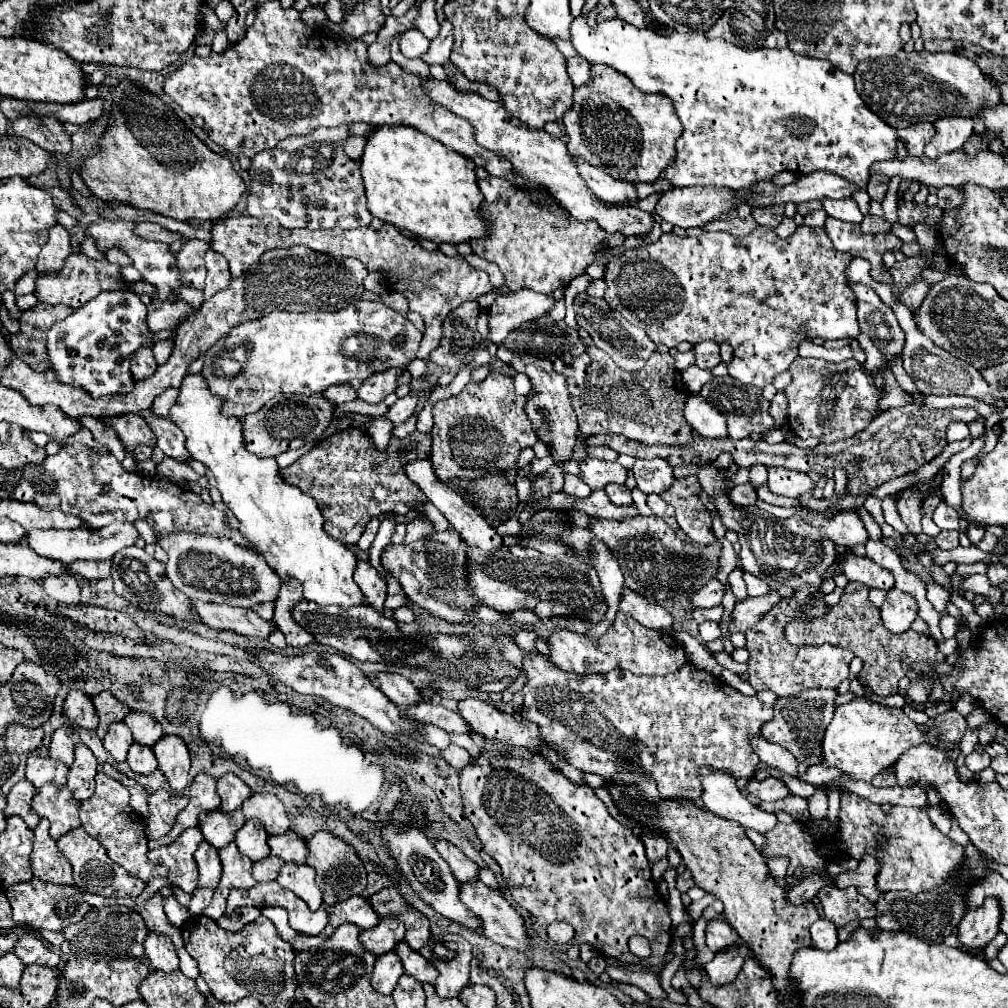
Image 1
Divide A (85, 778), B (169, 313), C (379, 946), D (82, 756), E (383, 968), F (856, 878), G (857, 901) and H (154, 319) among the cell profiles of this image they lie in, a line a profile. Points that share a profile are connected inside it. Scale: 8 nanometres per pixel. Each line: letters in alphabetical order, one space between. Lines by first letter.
A D
B H
C
E
F
G

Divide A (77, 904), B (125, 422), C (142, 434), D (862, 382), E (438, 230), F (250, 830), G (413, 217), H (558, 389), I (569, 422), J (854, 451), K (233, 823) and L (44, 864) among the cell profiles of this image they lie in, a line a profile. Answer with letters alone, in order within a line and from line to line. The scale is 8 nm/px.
A
B C
D
E G
F
H I
J
K
L

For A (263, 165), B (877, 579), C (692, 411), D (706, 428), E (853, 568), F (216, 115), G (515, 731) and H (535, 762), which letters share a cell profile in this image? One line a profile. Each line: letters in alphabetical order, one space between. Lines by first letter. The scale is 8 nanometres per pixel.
A
B E
C D
F
G
H

